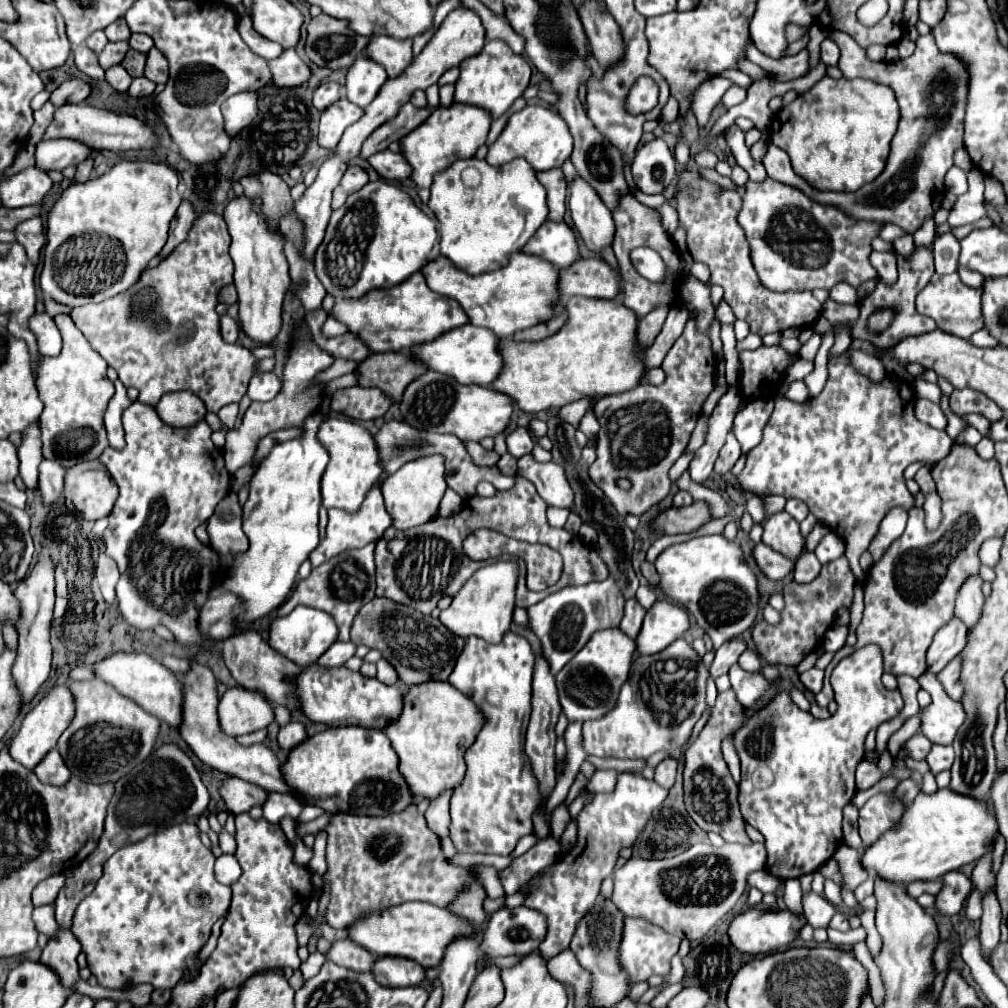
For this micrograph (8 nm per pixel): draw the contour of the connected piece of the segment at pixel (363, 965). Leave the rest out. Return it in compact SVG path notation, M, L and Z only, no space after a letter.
M338 940L336 944L332 944L326 958L332 960L334 964L344 966L354 972L370 972L374 966L374 960L376 960L374 954L370 958L368 950L364 950L362 946L350 942L350 940Z

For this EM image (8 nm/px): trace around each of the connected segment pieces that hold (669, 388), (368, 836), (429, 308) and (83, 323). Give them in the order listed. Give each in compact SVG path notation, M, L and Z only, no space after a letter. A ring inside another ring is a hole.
M690 318L684 332L664 358L666 380L658 388L640 384L630 392L618 392L596 400L594 410L600 422L600 432L596 440L598 456L590 466L590 478L600 490L604 490L622 516L640 516L670 494L668 470L682 456L696 426L700 408L710 390L714 390L714 370L716 356L712 344L708 336L696 330L696 320ZM620 480L628 480L630 490L622 490L618 486Z
M416 804L394 816L352 816L334 814L326 826L328 872L324 880L330 886L326 922L332 928L348 928L360 916L418 900L446 908L460 890L472 880L466 868L454 866L440 850L440 838L428 828Z
M416 272L394 288L370 290L358 300L336 300L332 318L346 324L348 330L370 348L370 352L408 352L412 344L434 340L442 332L468 324L466 314L454 300L442 298L426 286L422 272Z
M202 214L194 220L188 238L156 268L146 270L140 280L126 292L104 300L100 304L86 304L72 310L72 320L78 330L88 338L92 348L118 372L124 386L138 388L138 400L156 406L166 392L190 390L208 408L208 412L218 412L230 402L240 402L248 390L250 378L256 374L258 358L252 350L240 344L226 344L220 336L220 316L216 312L218 290L232 282L234 262L228 254L230 234L222 216Z

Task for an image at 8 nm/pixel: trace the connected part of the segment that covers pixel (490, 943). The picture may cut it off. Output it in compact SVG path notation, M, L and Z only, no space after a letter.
M526 906L518 908L502 908L490 916L484 928L484 938L480 942L480 950L488 958L498 956L526 956L534 952L546 936L546 918L540 912L534 912Z

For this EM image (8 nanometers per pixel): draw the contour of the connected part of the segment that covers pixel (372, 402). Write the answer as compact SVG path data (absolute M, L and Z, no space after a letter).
M350 386L334 392L330 408L352 420L374 420L384 416L392 404L394 400L380 392L380 388Z

